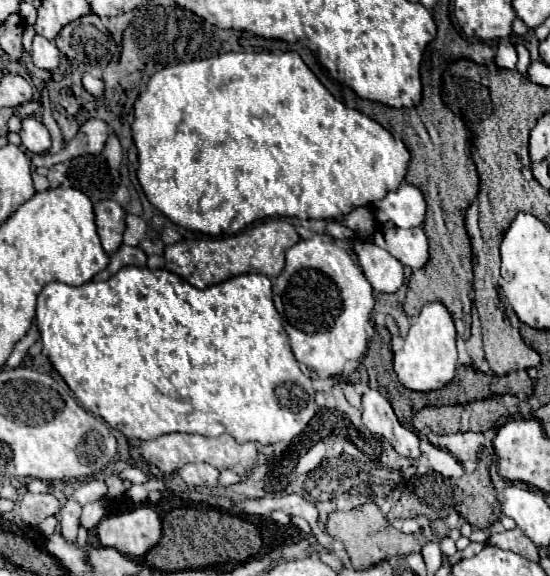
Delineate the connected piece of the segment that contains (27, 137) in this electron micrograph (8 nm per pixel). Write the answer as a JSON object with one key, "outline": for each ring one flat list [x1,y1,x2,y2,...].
{"outline":[[34,116,22,120,20,138,22,138,22,144,24,144,32,154,44,154,44,152,48,152,48,148,52,146,50,134,48,134,46,126,44,126,38,118,34,118]]}

